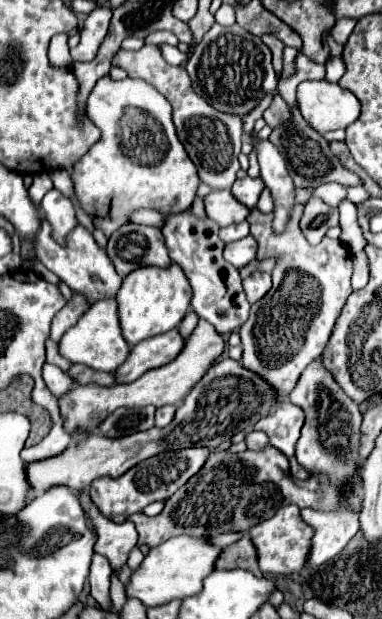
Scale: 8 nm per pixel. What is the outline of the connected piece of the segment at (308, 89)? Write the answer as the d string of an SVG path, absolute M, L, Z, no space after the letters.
M305 81L297 87L301 115L319 133L347 129L359 117L359 99L331 81Z

